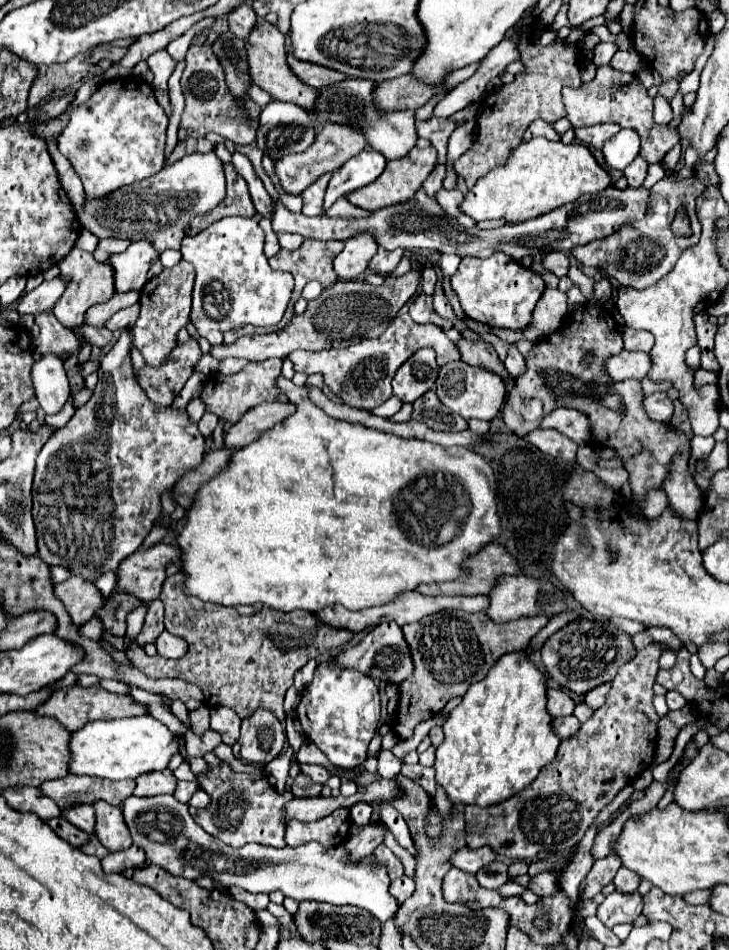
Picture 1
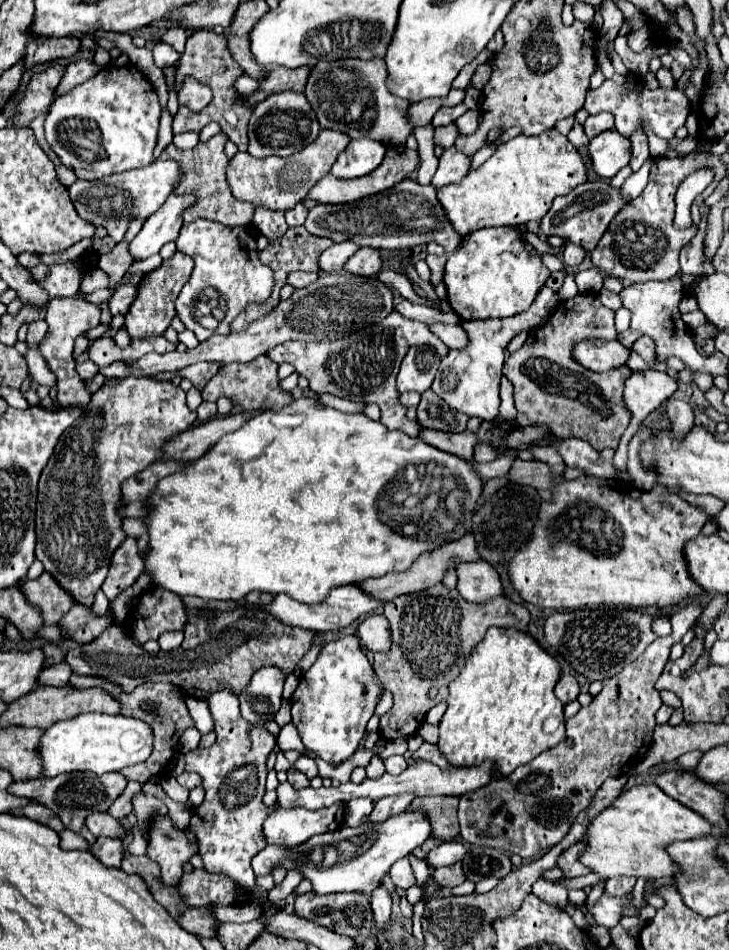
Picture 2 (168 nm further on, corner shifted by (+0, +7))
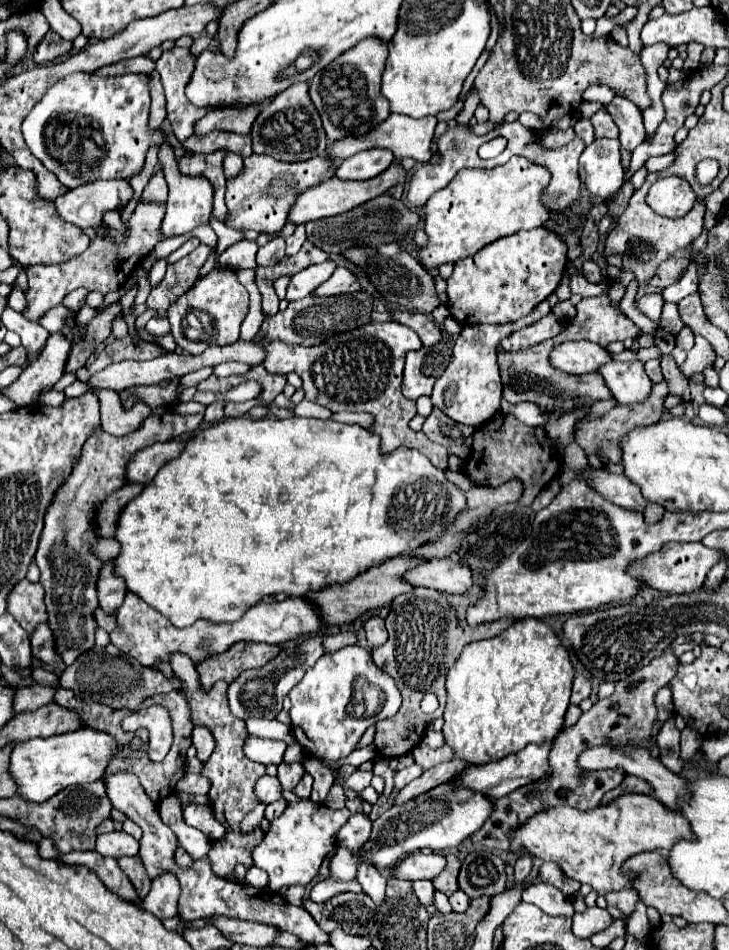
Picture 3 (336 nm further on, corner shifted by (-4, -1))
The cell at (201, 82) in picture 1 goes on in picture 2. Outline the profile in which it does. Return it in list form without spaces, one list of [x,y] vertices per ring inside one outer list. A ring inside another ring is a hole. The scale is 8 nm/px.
[[[198,30],[194,32],[188,42],[186,42],[186,50],[180,58],[180,64],[178,68],[182,68],[182,72],[194,76],[196,80],[202,80],[202,84],[210,86],[212,92],[214,92],[214,98],[212,102],[198,114],[190,116],[190,112],[186,112],[186,108],[180,106],[178,114],[174,116],[174,124],[172,124],[172,130],[174,134],[182,134],[182,132],[200,132],[206,124],[210,122],[216,122],[220,124],[222,132],[238,146],[240,152],[246,152],[248,148],[248,134],[246,134],[246,128],[248,128],[248,120],[250,120],[250,112],[252,108],[242,108],[242,104],[234,104],[234,100],[238,100],[238,94],[234,90],[234,80],[240,78],[244,74],[244,70],[236,64],[236,60],[230,56],[230,52],[226,52],[226,38],[212,30]]]

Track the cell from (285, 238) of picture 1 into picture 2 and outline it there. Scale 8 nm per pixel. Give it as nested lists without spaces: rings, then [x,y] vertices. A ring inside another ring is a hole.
[[[258,208],[252,216],[252,224],[270,240],[282,238],[288,230],[288,224],[284,220],[284,212],[266,212],[266,208]]]

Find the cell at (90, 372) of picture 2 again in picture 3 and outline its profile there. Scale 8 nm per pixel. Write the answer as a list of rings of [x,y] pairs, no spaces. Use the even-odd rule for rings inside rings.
[[[76,380],[74,384],[70,384],[66,390],[64,390],[64,394],[68,396],[68,398],[74,398],[74,396],[82,396],[82,394],[86,394],[86,392],[98,392],[94,386],[90,386],[88,382],[80,382],[80,380]]]

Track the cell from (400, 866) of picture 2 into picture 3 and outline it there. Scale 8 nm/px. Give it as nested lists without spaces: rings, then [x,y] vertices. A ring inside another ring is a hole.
[[[414,880],[414,882],[412,882],[412,890],[414,890],[414,894],[418,896],[418,900],[420,900],[422,904],[430,906],[432,894],[434,894],[434,886],[432,886],[430,880]]]

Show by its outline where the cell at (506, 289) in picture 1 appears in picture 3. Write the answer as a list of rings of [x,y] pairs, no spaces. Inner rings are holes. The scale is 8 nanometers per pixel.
[[[534,228],[534,230],[516,232],[514,236],[504,236],[494,244],[488,244],[486,248],[482,248],[482,252],[476,252],[474,258],[470,256],[454,264],[454,272],[448,278],[448,288],[446,288],[448,310],[452,318],[462,326],[514,322],[530,314],[542,300],[546,300],[556,290],[564,266],[566,266],[566,244],[562,238],[558,238],[550,230]]]

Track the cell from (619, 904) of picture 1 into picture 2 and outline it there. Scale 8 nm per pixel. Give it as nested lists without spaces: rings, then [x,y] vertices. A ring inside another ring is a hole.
[[[602,894],[600,900],[590,908],[590,914],[596,920],[596,924],[612,928],[612,926],[616,926],[620,922],[622,908],[628,906],[628,904],[630,904],[630,896],[626,896],[622,900],[614,900],[612,896]]]

